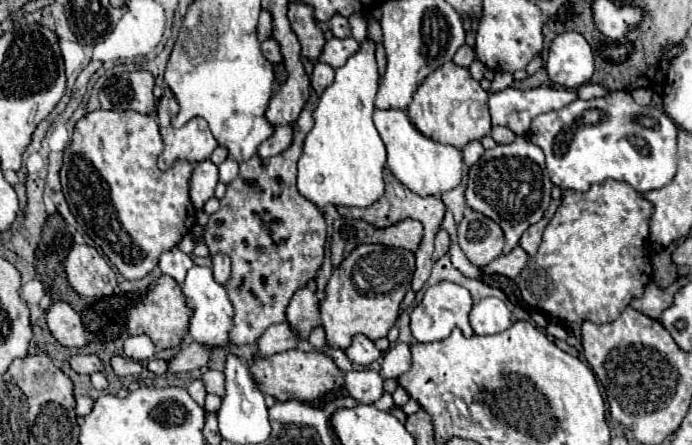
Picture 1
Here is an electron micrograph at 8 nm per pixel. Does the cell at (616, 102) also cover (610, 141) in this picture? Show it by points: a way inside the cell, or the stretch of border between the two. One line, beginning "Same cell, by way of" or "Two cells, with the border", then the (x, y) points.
Same cell, by way of (613, 138)

